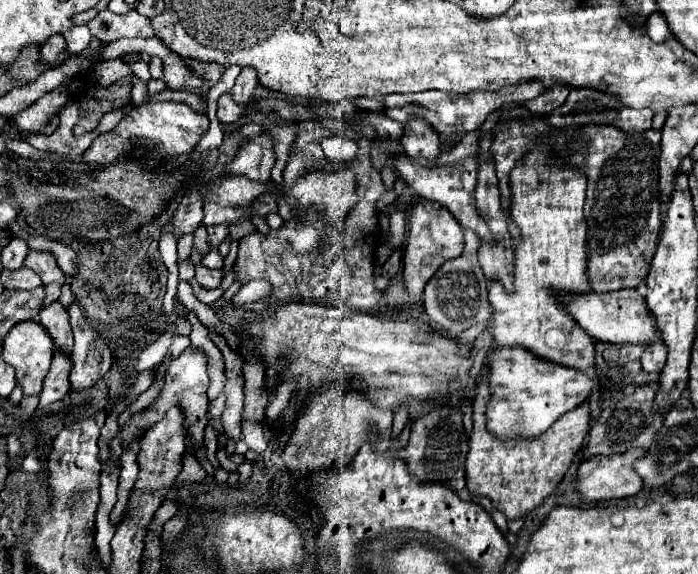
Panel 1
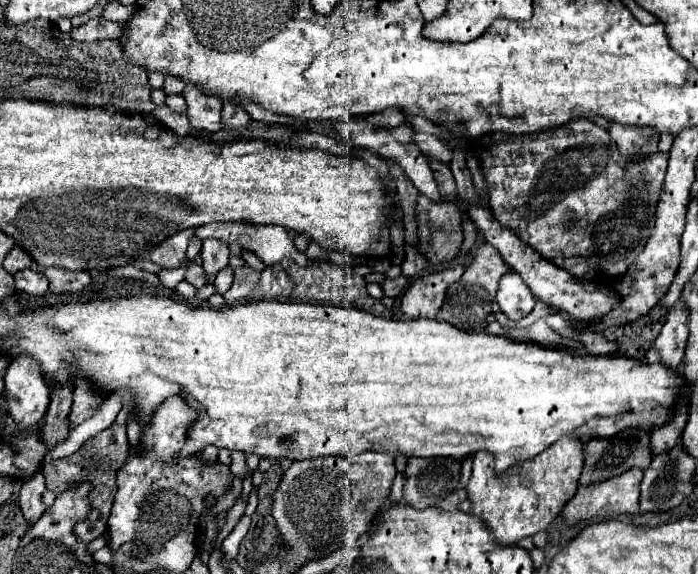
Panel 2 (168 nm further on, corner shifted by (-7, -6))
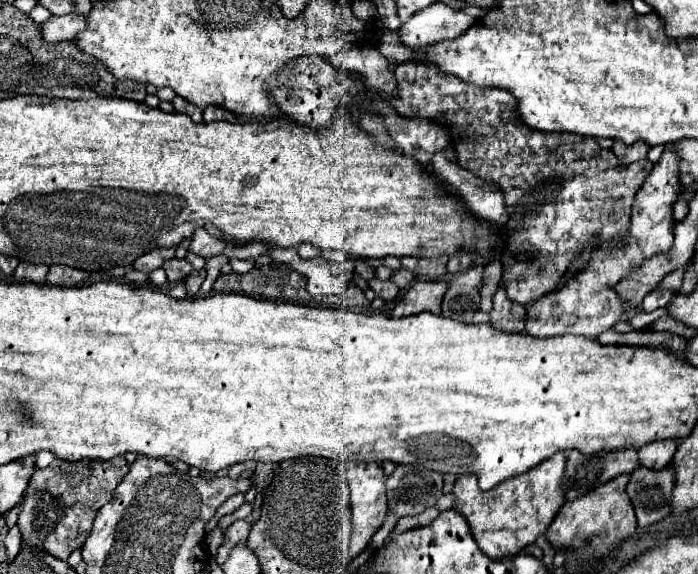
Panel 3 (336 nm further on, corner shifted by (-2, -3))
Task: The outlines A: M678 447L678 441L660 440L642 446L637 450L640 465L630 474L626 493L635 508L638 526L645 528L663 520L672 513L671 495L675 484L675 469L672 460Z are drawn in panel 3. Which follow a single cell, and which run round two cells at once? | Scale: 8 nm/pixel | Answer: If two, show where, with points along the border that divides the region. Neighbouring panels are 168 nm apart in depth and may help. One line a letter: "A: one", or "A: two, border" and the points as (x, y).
A: two, border (640, 465), (653, 469), (662, 469), (669, 464), (671, 465)

